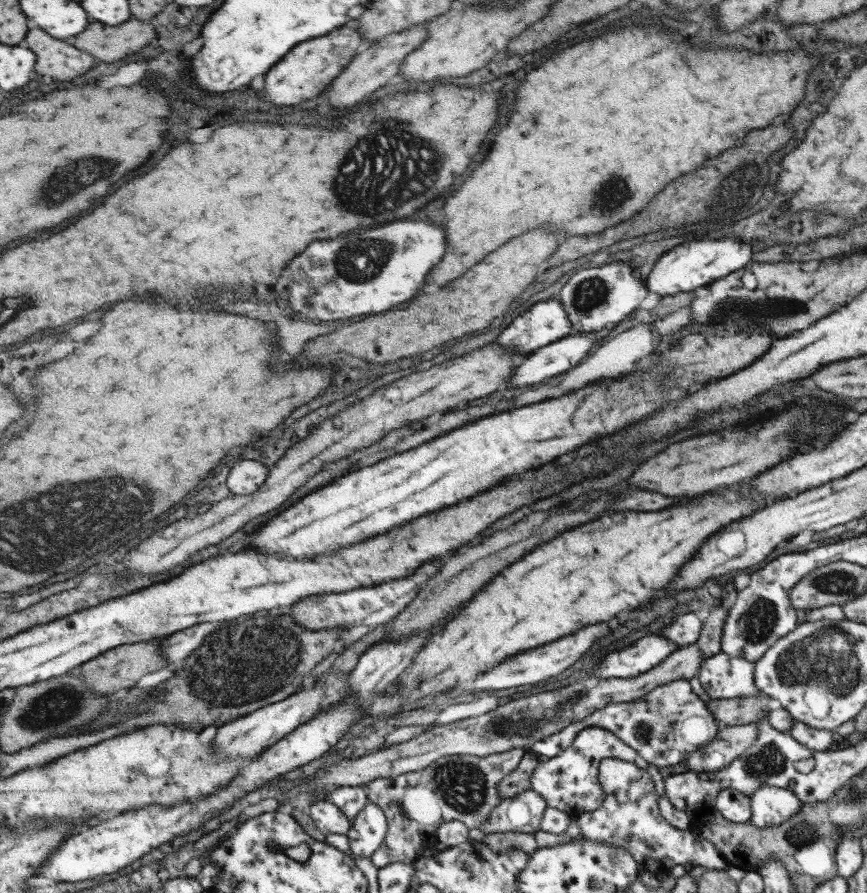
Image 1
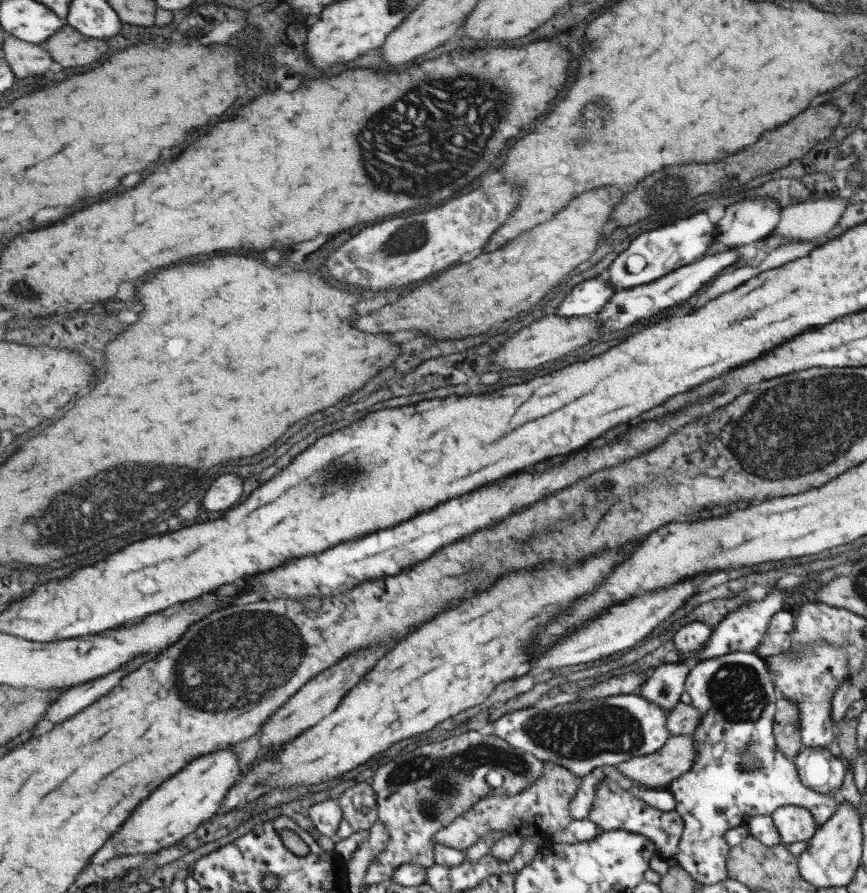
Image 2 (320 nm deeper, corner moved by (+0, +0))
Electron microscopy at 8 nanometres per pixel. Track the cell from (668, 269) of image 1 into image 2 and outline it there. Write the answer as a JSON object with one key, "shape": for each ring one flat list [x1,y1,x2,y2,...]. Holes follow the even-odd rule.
{"shape":[[760,196,732,202,721,209,722,216,715,222,713,245,707,250,709,255,769,236,781,213,777,201]]}

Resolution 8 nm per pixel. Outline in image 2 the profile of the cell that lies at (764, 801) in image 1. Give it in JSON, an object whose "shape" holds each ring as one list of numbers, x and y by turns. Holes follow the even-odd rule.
{"shape":[[779,807,770,814,770,817,779,833,780,842,785,845,808,841,817,827,811,813,803,807]]}

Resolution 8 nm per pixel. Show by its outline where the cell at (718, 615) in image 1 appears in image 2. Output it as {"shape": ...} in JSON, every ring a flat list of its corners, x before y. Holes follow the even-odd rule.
{"shape":[[665,662,641,684,635,694,665,710,672,709,684,691,684,680,692,663]]}

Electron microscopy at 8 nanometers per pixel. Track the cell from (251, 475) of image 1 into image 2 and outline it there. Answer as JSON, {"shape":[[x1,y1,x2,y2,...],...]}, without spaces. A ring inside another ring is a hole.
{"shape":[[227,474,227,476,221,476,207,492,205,496,205,508,207,510,227,510,231,508,233,504,237,504,237,500,243,496,243,480,233,476,233,474]]}

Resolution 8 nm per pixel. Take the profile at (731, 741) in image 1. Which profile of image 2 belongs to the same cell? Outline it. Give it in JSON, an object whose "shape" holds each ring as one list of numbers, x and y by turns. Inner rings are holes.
{"shape":[[689,735,668,737,659,750,616,764,614,765,615,770,621,772,625,778,630,778,633,782,639,782,641,785,666,789,672,780,675,780,680,774,687,772,693,764,696,746,692,738,693,736]]}

